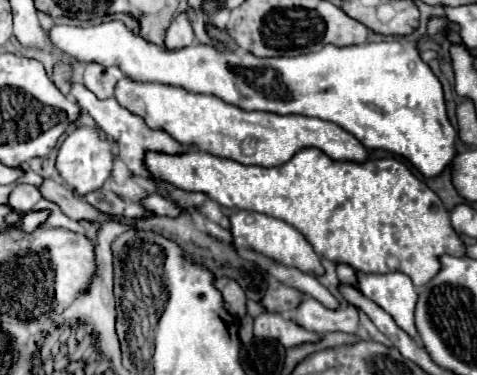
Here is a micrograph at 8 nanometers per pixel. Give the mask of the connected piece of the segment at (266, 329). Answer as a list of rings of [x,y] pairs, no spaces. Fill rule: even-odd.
[[[261,313],[259,319],[255,321],[255,329],[253,334],[256,338],[275,339],[279,341],[283,347],[293,347],[305,341],[317,341],[319,335],[305,331],[303,327],[299,327],[295,321],[281,317],[279,313]]]

